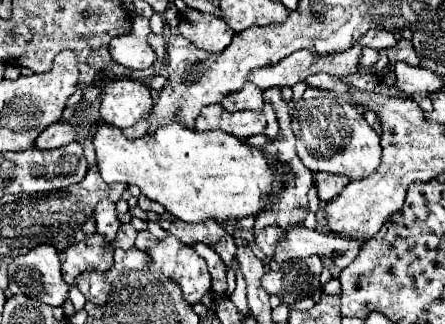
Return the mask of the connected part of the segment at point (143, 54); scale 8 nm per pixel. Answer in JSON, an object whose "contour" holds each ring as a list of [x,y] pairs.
{"contour":[[[136,16],[133,18],[133,32],[127,36],[117,36],[111,40],[109,52],[111,58],[127,68],[143,70],[155,62],[155,52],[147,44],[149,34],[149,19]]]}

